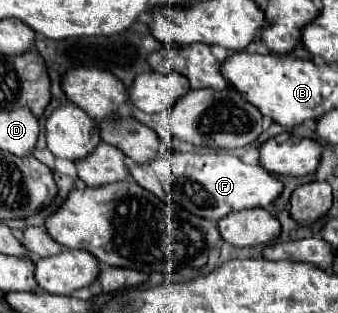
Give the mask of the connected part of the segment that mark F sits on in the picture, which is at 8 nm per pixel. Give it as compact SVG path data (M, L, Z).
M169 152L167 156L155 158L149 164L129 166L131 176L139 186L153 192L165 202L177 202L189 212L221 220L223 216L247 208L267 208L283 192L283 182L269 174L261 166L249 166L231 154L191 154L191 152Z

